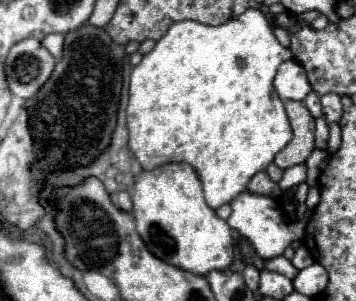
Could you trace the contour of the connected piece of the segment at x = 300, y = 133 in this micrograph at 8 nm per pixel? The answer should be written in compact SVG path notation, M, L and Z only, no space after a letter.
M287 100L285 108L287 108L287 116L291 120L293 140L275 156L275 164L283 170L289 166L295 166L295 164L303 164L315 148L315 144L313 144L315 118L307 110L307 106L303 102Z

